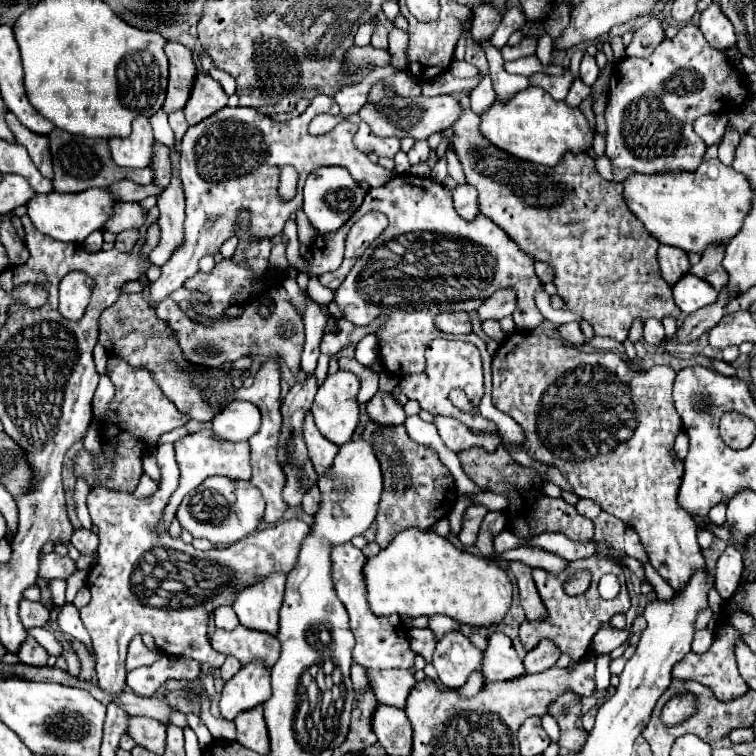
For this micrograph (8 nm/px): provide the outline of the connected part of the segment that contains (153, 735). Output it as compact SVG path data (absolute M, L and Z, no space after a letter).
M130 716L128 720L128 734L134 738L136 744L152 750L156 754L164 752L166 744L166 726L158 720L144 718L144 716Z

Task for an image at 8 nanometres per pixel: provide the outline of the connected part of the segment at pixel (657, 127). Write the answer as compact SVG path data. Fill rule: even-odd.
M684 24L672 40L664 40L648 58L622 58L614 64L608 88L606 118L606 156L614 168L628 168L642 174L696 170L704 160L706 144L694 134L692 124L698 116L724 110L736 88L736 104L748 98L746 78L734 70L702 36L698 26Z

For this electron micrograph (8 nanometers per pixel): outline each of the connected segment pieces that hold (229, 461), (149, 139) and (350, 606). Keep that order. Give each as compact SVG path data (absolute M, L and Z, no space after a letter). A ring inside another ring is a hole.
M204 428L192 434L186 434L184 438L180 438L178 442L174 442L174 450L176 450L176 462L180 466L180 484L176 488L176 492L170 496L168 506L164 508L162 520L156 524L156 532L164 534L170 528L170 522L174 520L176 508L180 504L180 500L196 486L200 486L206 478L210 476L226 476L232 480L248 480L252 474L250 468L250 446L248 442L224 442L224 440L216 440L212 430Z
M136 116L136 120L132 122L132 134L126 138L112 138L110 150L118 166L144 168L150 164L152 144L154 144L154 136L148 118Z
M350 542L334 546L332 548L332 562L334 562L334 574L332 576L334 576L336 594L350 614L350 626L352 626L352 632L356 638L356 646L352 652L354 662L364 666L364 668L374 668L374 670L410 668L414 664L414 652L410 650L406 630L402 628L400 616L386 616L386 618L378 620L372 614L372 610L368 608L364 580L362 580L362 566L366 562L366 556L362 554L362 550L352 546Z

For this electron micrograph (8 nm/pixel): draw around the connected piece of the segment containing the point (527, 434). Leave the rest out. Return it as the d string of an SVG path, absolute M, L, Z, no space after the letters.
M516 330L512 334L508 334L508 338L504 342L500 342L496 356L492 360L492 376L494 376L494 390L492 390L492 402L494 406L508 414L510 418L514 418L520 428L524 430L524 442L522 448L536 460L542 462L546 466L554 466L562 472L562 476L570 482L570 486L574 488L574 494L580 498L590 498L594 502L598 502L602 506L604 512L614 514L616 518L624 520L626 526L634 528L636 534L642 540L644 550L648 552L648 558L652 562L652 566L660 572L660 576L678 592L680 588L684 588L684 584L688 582L688 578L696 572L704 568L704 558L700 552L700 546L696 542L696 522L692 516L688 516L688 512L684 512L684 508L680 508L678 504L678 488L682 482L682 462L676 458L674 454L674 440L676 436L682 432L682 420L674 408L674 400L672 400L672 384L676 378L676 372L670 366L654 366L650 370L632 370L626 360L622 360L618 354L614 352L592 352L592 354L584 354L568 344L564 344L560 338L550 338L546 334L536 334L530 330Z

